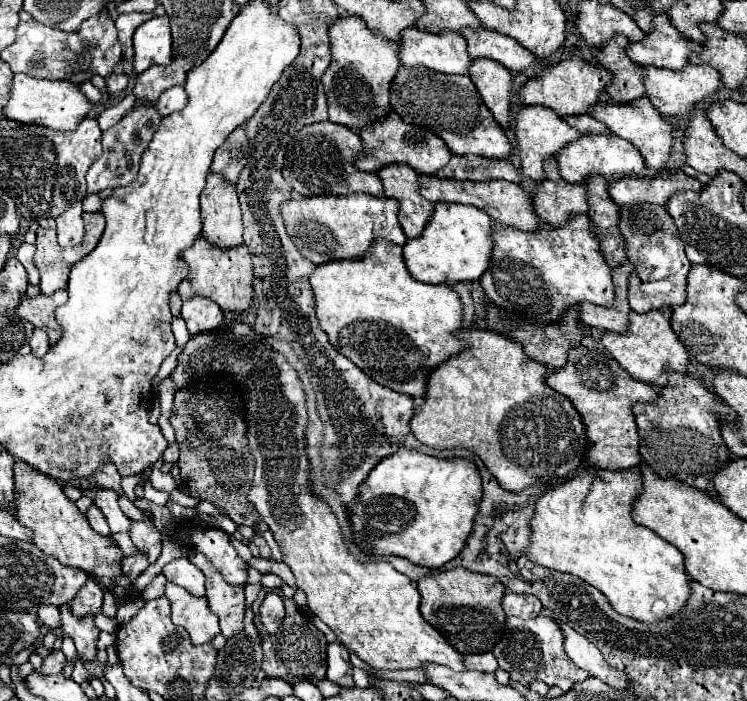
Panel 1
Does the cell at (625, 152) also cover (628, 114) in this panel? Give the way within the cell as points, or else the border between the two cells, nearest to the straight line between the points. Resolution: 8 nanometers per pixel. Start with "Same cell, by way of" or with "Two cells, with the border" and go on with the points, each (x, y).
Two cells, with the border (611, 134), (618, 135), (618, 137), (632, 143), (642, 154), (646, 165), (649, 167), (649, 171)

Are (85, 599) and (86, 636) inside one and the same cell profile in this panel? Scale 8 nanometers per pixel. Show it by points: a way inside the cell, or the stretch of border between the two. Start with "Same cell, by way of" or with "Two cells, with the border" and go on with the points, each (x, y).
Two cells, with the border (69, 604), (72, 613), (77, 618), (85, 618), (86, 615), (91, 614), (95, 616)

